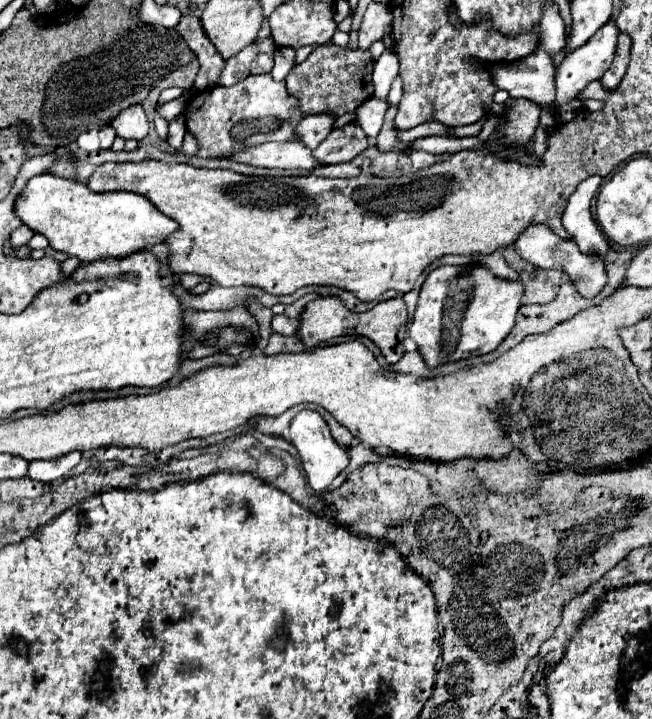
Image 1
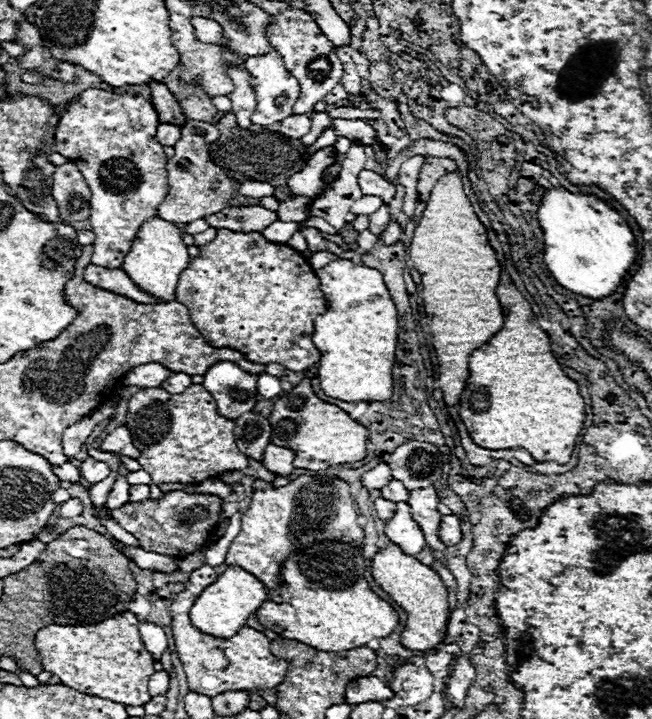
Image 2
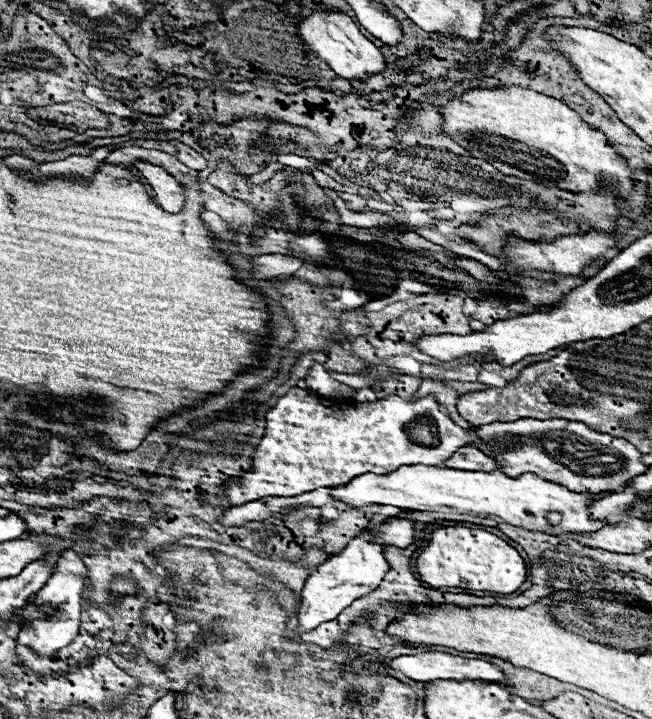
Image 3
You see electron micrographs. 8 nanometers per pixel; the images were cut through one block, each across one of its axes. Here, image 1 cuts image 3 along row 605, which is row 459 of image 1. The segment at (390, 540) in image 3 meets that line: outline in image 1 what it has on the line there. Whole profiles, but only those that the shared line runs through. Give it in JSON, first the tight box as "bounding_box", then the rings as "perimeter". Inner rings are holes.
{"bounding_box":[288,410,350,492],"perimeter":[[[302,410],[300,414],[294,416],[294,420],[290,424],[288,440],[296,446],[296,450],[300,454],[300,460],[302,460],[302,466],[304,466],[304,472],[306,472],[306,478],[308,478],[308,484],[316,492],[322,492],[350,464],[348,450],[342,448],[330,436],[330,430],[328,430],[324,418],[314,410]]]}

